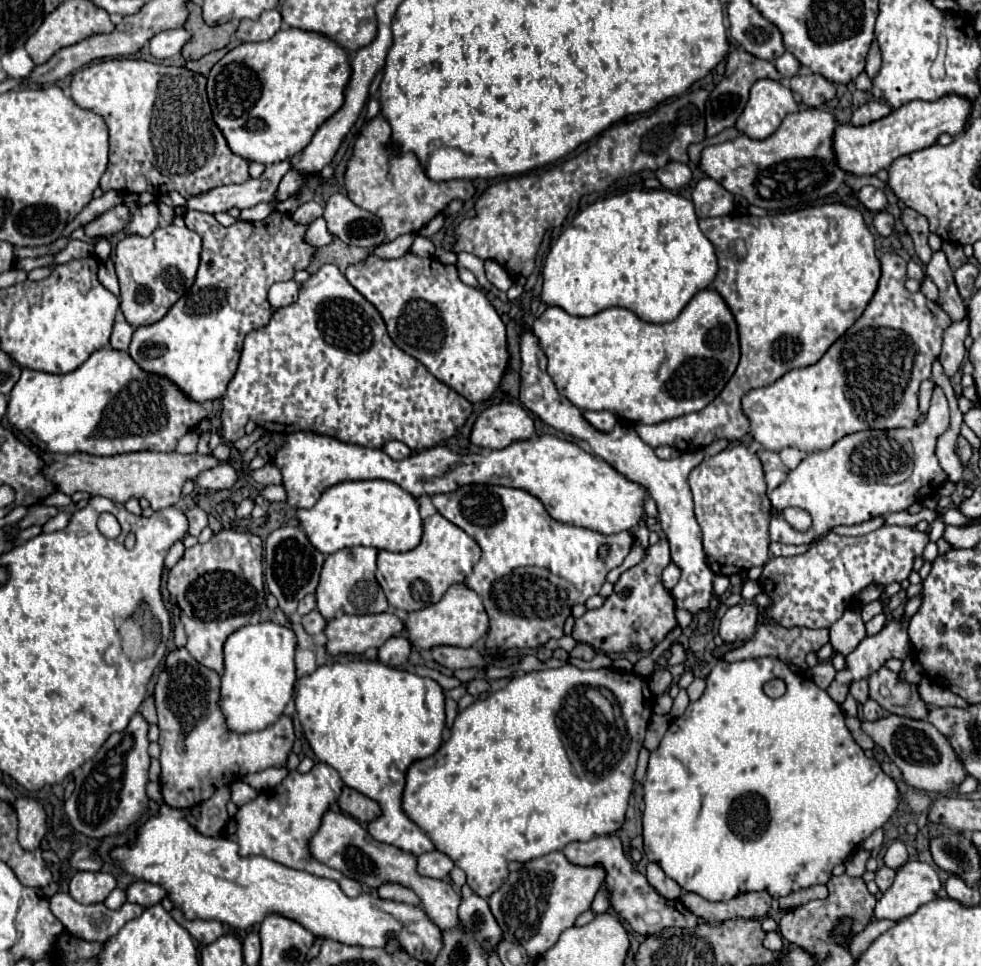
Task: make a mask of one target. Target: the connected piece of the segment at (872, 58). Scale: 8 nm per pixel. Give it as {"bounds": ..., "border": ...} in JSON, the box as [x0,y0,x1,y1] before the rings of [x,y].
{"bounds":[865,41,881,79],"border":[[[873,41],[871,43],[871,49],[869,49],[869,55],[867,55],[867,67],[865,67],[865,73],[873,79],[877,75],[877,69],[881,67],[881,51],[879,51],[879,43]]]}

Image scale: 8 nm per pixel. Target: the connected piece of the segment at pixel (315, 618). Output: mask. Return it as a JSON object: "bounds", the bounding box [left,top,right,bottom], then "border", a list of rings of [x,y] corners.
{"bounds":[301,609,327,635],"border":[[[313,609],[311,613],[303,615],[301,625],[303,625],[303,629],[305,629],[309,635],[317,635],[317,633],[323,633],[327,621],[321,617],[321,613],[317,613],[317,609]]]}

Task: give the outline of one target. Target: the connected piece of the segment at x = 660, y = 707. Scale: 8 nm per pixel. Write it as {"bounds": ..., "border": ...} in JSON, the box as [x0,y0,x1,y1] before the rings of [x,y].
{"bounds":[653,693,673,714],"border":[[[665,693],[656,698],[653,712],[656,714],[667,714],[670,712],[673,704],[673,699],[670,697],[668,693]]]}

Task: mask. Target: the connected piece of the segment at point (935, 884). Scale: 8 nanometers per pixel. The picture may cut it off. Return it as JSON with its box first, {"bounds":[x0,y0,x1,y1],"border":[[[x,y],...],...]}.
{"bounds":[875,861,941,921],"border":[[[909,861],[897,869],[891,889],[875,905],[875,919],[901,921],[913,915],[921,905],[933,901],[941,881],[929,863]]]}

